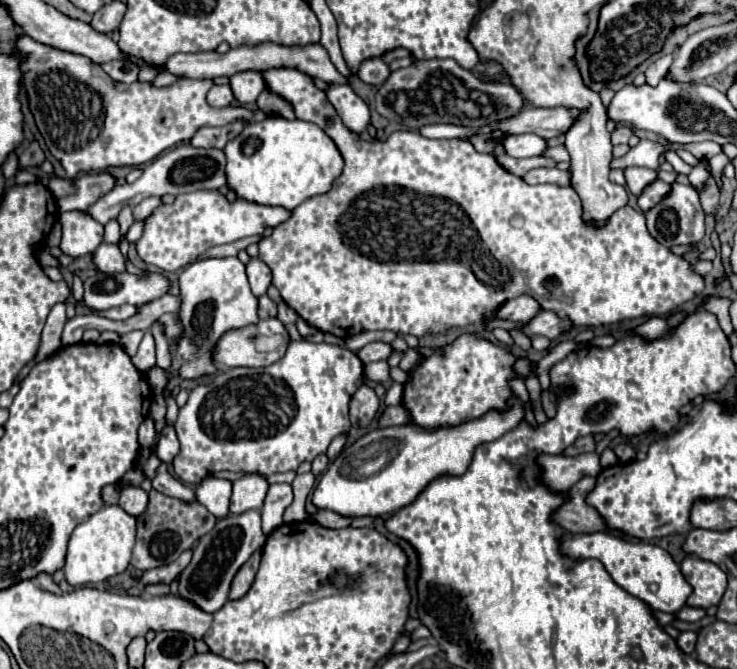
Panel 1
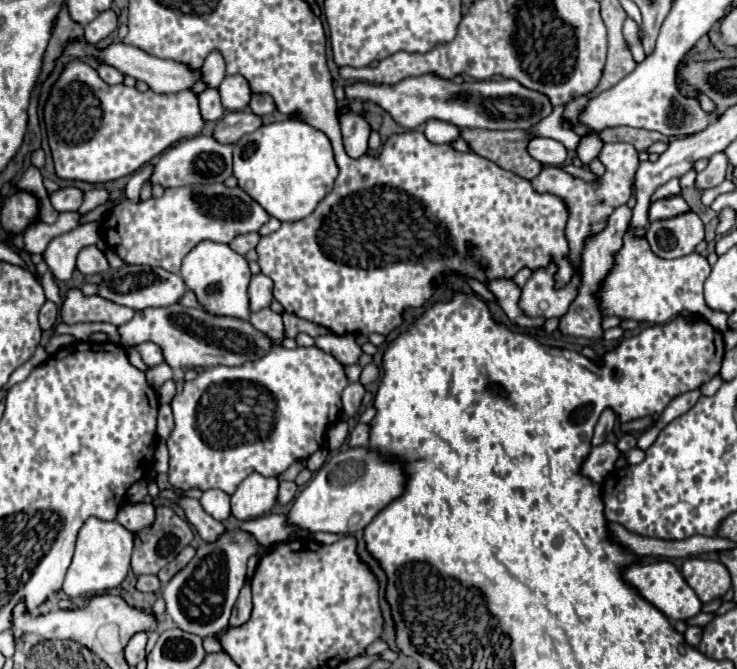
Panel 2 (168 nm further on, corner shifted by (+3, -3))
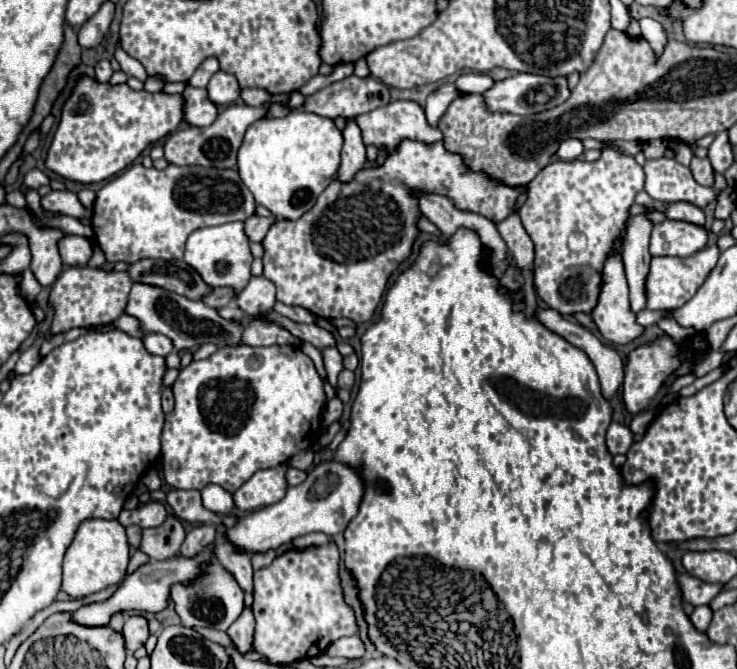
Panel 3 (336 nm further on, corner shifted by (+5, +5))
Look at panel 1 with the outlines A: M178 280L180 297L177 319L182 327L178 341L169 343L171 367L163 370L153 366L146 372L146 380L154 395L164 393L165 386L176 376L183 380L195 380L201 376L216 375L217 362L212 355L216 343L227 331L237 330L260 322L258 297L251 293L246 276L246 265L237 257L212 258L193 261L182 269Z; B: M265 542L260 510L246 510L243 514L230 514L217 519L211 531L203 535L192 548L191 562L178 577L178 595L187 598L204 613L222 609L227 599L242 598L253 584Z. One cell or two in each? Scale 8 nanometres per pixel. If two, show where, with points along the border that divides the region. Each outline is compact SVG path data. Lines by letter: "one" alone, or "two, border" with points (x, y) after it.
A: one
B: two, border (261, 549), (258, 548), (238, 568), (230, 581), (228, 598)

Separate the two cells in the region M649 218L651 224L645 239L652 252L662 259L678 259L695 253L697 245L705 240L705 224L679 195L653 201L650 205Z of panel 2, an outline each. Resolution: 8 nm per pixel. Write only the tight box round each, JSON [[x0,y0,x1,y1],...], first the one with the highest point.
[[649,195,691,222],[646,211,705,259]]

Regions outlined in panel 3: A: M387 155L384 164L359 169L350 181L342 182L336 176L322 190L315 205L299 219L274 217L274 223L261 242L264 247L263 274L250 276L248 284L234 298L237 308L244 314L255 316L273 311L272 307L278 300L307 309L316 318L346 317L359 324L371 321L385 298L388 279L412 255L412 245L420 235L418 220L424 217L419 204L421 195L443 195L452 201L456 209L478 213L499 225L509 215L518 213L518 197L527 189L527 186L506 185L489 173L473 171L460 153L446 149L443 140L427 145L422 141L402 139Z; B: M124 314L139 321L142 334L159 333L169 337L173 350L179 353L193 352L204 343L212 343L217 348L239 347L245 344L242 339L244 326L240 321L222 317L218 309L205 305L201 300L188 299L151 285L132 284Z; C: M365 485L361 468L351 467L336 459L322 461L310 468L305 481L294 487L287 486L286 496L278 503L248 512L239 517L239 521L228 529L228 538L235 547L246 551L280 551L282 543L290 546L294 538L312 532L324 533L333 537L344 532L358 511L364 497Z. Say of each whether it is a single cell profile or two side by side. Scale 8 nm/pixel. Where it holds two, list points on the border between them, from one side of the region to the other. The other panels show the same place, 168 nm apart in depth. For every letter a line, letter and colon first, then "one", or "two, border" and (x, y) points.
A: two, border (263, 273), (274, 285), (274, 296), (277, 299)
B: one
C: one

